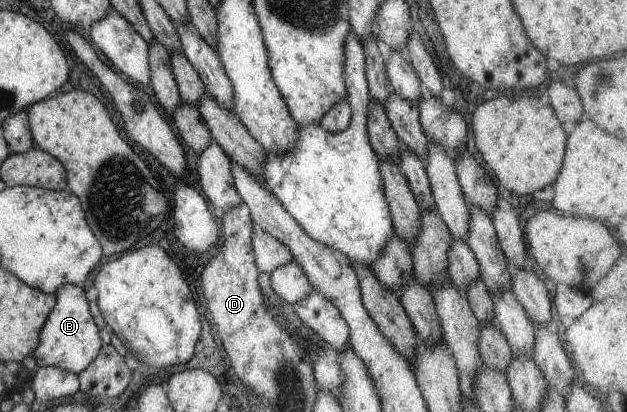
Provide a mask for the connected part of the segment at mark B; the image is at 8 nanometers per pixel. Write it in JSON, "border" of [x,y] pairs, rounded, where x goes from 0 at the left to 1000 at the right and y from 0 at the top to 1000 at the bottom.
{"border":[[[121,689],[91,701],[89,740],[65,799],[62,840],[53,857],[64,893],[86,888],[126,910],[158,864],[164,833],[136,714],[132,697]]]}

